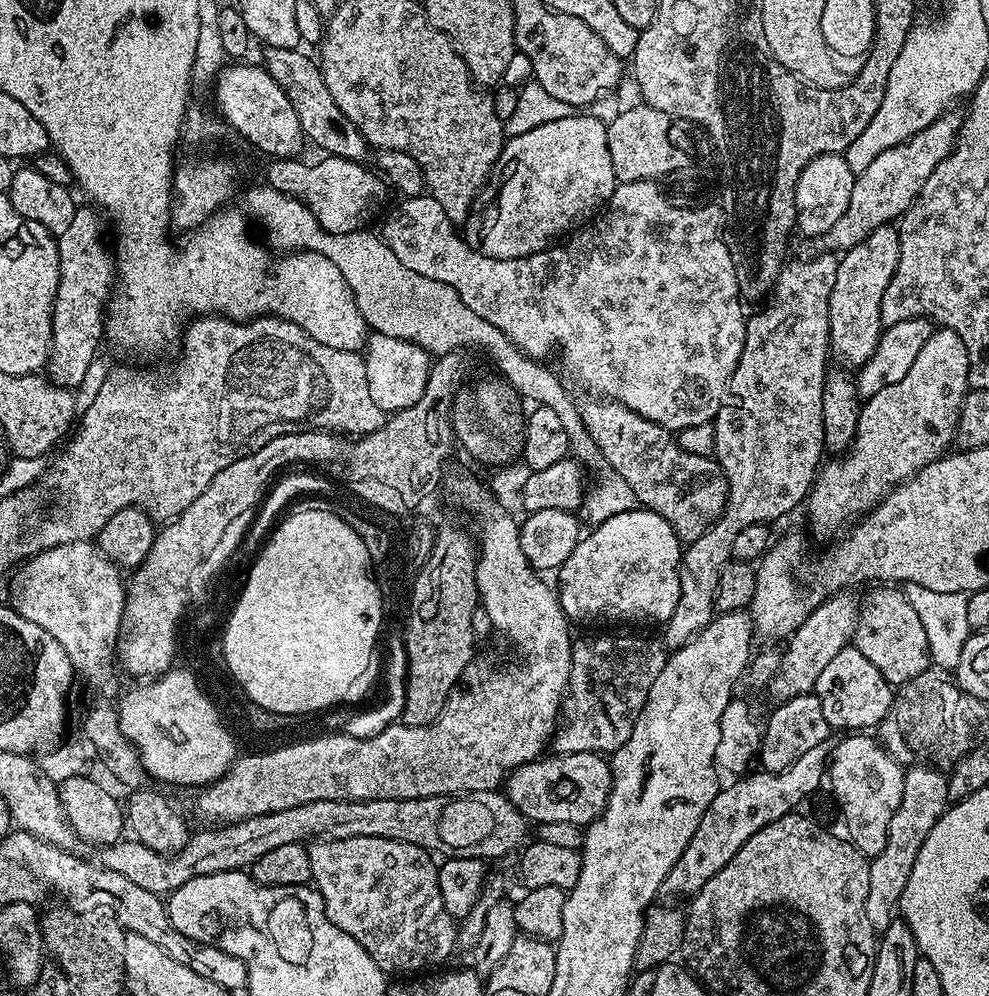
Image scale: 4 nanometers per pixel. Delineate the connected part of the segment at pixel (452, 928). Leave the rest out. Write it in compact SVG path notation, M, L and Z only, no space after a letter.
M359 836L358 838L338 840L318 838L307 845L307 850L308 857L310 858L310 870L312 871L313 877L315 877L317 881L319 879L336 880L337 886L340 887L321 887L319 889L320 896L324 899L326 914L330 918L330 922L334 922L334 926L338 926L338 930L346 930L346 934L350 934L350 938L354 938L354 942L358 942L358 946L362 946L362 950L366 950L366 954L370 954L370 958L374 958L374 962L378 962L378 966L385 974L392 974L392 972L420 974L425 970L435 969L437 966L440 966L435 966L435 964L442 963L455 948L458 948L458 924L449 912L444 911L442 894L440 893L440 887L438 886L438 864L437 861L432 861L435 859L433 859L427 849L414 846L413 843L402 843L400 840L396 839L366 838L365 836Z

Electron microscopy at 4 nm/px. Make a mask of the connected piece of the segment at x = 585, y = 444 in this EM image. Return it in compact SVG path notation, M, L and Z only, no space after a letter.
M261 186L261 188L250 189L248 208L264 223L264 232L268 235L269 240L267 243L273 249L280 248L276 250L284 254L317 252L330 258L330 262L334 262L334 266L338 266L338 270L342 270L342 278L346 278L346 286L350 286L350 290L354 294L354 302L358 304L358 310L369 329L386 334L390 338L408 340L412 344L417 344L423 352L436 358L446 355L447 352L469 350L468 348L472 347L481 348L496 363L497 370L501 372L497 373L505 384L509 384L525 401L533 400L531 403L536 406L542 404L550 406L550 410L554 410L558 414L558 418L562 418L562 426L566 426L568 447L573 457L579 458L581 461L597 459L596 444L584 428L577 401L572 401L572 396L564 389L563 382L545 367L545 363L536 361L522 350L515 348L510 342L510 338L506 338L506 334L502 334L502 330L498 330L498 326L486 322L486 318L480 317L479 314L474 314L474 310L470 310L470 306L466 306L466 302L462 302L462 298L458 298L454 286L446 286L446 282L431 280L422 274L414 274L414 270L406 270L406 266L402 266L402 262L398 262L394 250L390 250L390 246L386 246L383 239L377 233L375 236L372 230L361 230L350 234L330 234L326 230L322 230L322 226L318 226L312 211L301 200L296 200L293 196L284 196L273 188Z

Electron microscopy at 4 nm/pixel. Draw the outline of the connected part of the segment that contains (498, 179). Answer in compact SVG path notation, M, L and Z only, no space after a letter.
M573 114L570 117L560 118L557 121L548 122L545 125L538 126L536 129L529 130L526 134L518 134L517 136L505 139L504 148L501 150L500 157L498 157L496 164L492 168L490 179L479 191L467 220L462 224L462 235L473 250L481 252L483 256L498 258L499 260L529 256L530 254L540 252L544 248L549 247L553 242L567 237L573 229L583 225L589 217L599 213L601 209L607 205L618 183L616 175L614 174L614 162L610 162L608 125L601 121L595 114L589 114L589 116L580 115L584 114Z

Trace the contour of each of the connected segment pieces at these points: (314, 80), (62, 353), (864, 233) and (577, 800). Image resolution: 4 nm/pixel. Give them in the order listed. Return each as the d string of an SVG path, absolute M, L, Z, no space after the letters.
M265 47L263 51L262 66L290 99L299 125L303 128L305 139L322 149L325 155L363 163L368 152L370 154L370 145L358 128L344 116L336 105L317 61L313 57L308 58L298 48Z
M77 207L70 227L56 236L60 277L52 303L52 351L46 375L53 384L69 390L76 390L87 378L100 343L105 343L106 309L116 283L116 262L109 245L104 245L105 221L92 208Z
M952 110L947 111L909 140L883 151L866 170L856 173L846 214L842 214L842 218L838 218L838 222L834 222L834 226L830 226L828 233L822 237L822 244L828 247L825 249L843 254L858 246L876 227L899 221L904 211L916 200L926 178L930 178L934 166L938 166L938 162L942 162L952 152L962 123L961 117L956 117L954 113Z
M599 752L548 754L511 769L506 776L508 800L525 820L537 820L540 824L587 826L603 814L610 793L612 769L609 761Z

